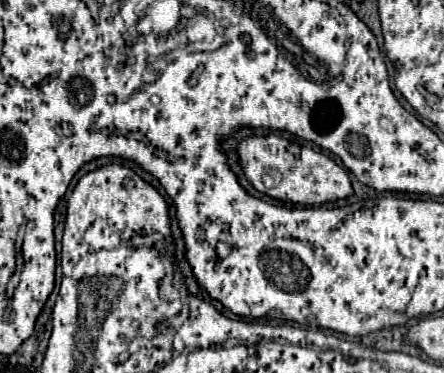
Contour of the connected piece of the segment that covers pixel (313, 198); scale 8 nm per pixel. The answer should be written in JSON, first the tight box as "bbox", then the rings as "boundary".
{"bbox":[238,135,354,205],"boundary":[[[280,135],[248,137],[238,145],[240,165],[248,181],[260,191],[280,201],[300,203],[300,205],[322,205],[328,201],[338,201],[354,193],[350,175],[328,155],[316,153],[298,143],[290,143]]]}

